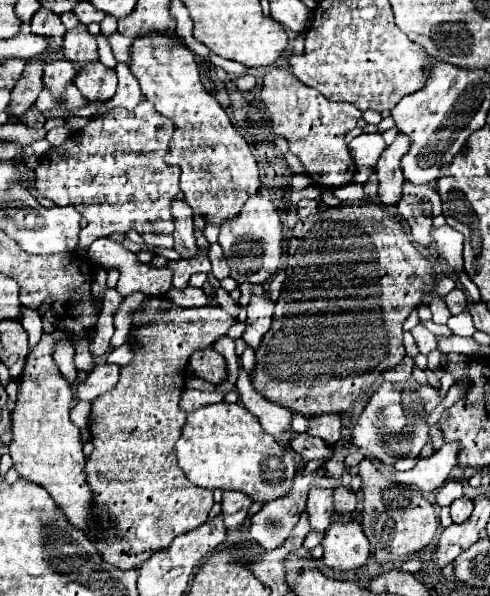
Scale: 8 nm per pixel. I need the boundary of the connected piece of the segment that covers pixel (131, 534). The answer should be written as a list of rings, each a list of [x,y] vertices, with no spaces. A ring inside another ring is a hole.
[[[148,301],[146,309],[136,311],[132,319],[132,337],[128,343],[134,351],[134,359],[120,369],[120,381],[116,387],[92,401],[88,429],[92,435],[94,451],[86,459],[84,473],[94,499],[90,505],[94,531],[88,531],[86,535],[94,547],[98,547],[102,559],[122,571],[130,571],[130,567],[140,569],[152,553],[168,547],[176,535],[196,529],[208,519],[208,513],[214,505],[212,491],[190,483],[176,463],[174,443],[178,441],[186,421],[186,413],[180,411],[178,401],[184,389],[188,357],[196,349],[206,349],[218,337],[226,335],[232,323],[234,319],[222,307],[204,305],[198,309],[182,309],[170,301]],[[114,537],[120,539],[118,549],[112,549]]]

